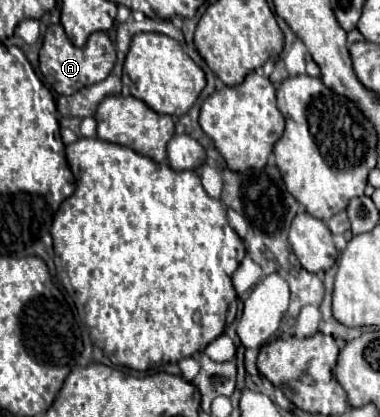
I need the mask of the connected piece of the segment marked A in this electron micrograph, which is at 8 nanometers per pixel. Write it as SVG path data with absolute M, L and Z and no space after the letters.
M49 26L45 36L43 36L43 46L39 52L39 68L45 76L45 82L57 92L57 94L75 94L77 90L81 90L83 86L101 82L109 76L113 64L115 64L115 46L109 40L109 36L105 32L93 32L87 40L87 44L83 48L75 48L67 36L65 30L61 26Z

